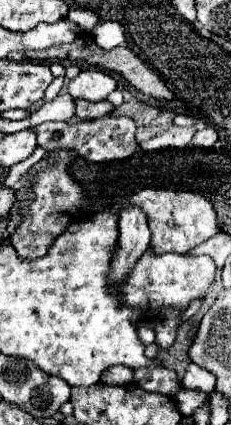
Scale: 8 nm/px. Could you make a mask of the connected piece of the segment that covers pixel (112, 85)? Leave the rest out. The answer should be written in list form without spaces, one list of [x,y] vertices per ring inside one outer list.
[[[99,69],[81,71],[67,85],[67,91],[73,99],[87,99],[87,101],[103,101],[115,89],[117,89],[117,81],[109,73]]]

